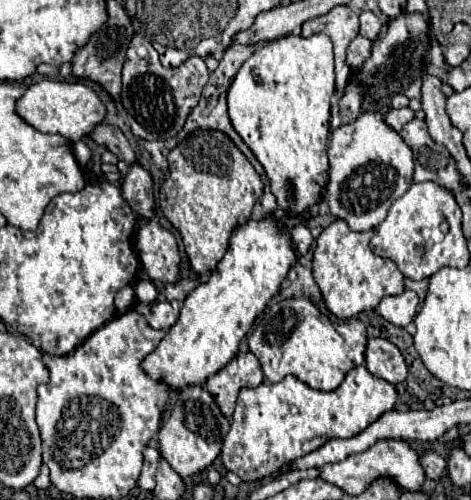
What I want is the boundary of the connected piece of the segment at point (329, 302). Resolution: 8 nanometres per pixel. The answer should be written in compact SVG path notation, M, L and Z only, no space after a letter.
M336 220L332 222L328 228L322 230L322 234L316 240L316 250L314 250L314 260L312 260L312 274L314 280L322 292L324 304L326 308L336 316L336 318L352 318L364 310L374 310L378 306L378 302L388 296L388 294L400 294L404 290L404 276L398 270L398 266L392 260L380 258L376 254L372 254L370 250L370 238L372 238L374 230L370 232L354 232L348 228L348 224L344 220Z

